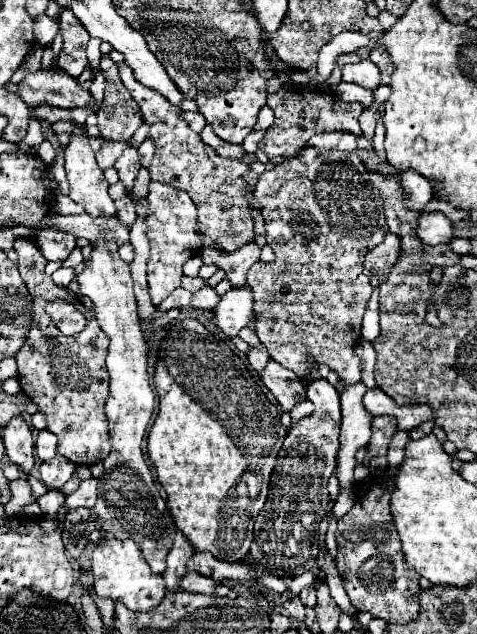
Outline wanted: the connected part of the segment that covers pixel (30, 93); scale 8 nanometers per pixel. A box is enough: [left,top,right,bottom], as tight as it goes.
[19,68,93,108]

